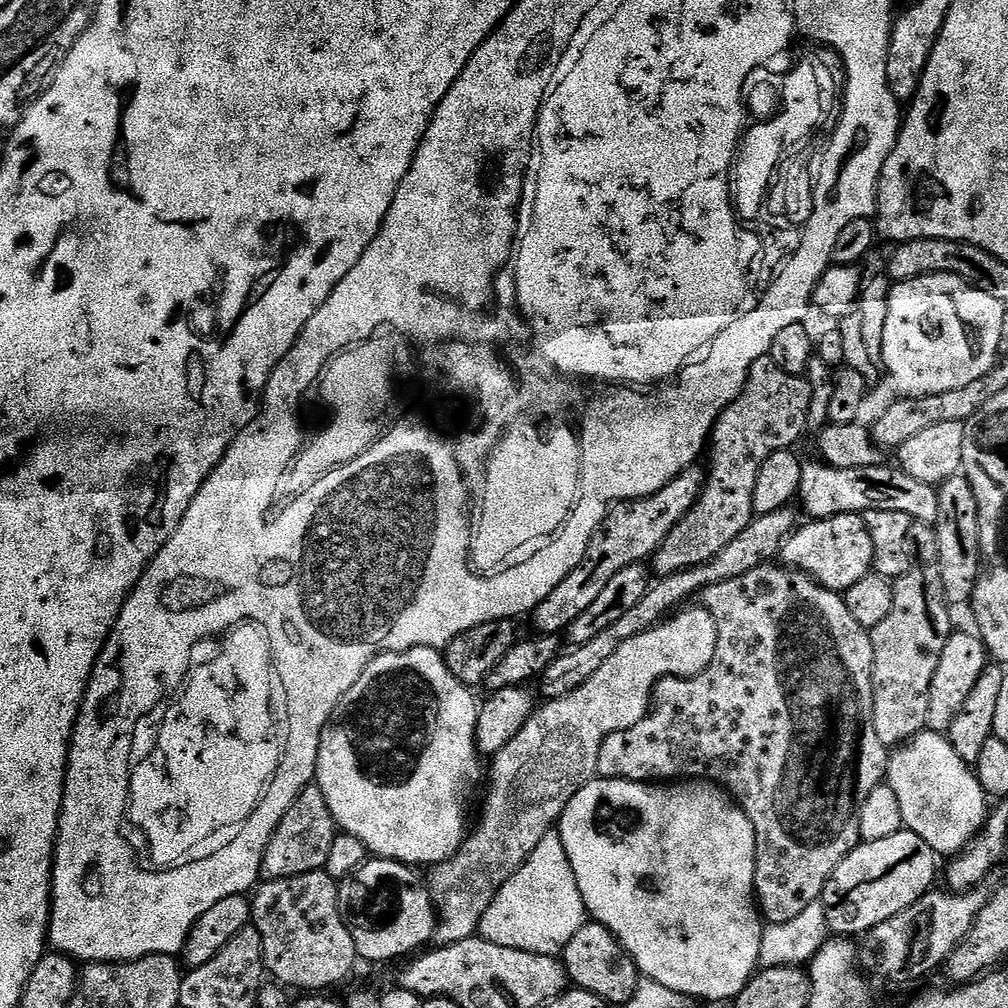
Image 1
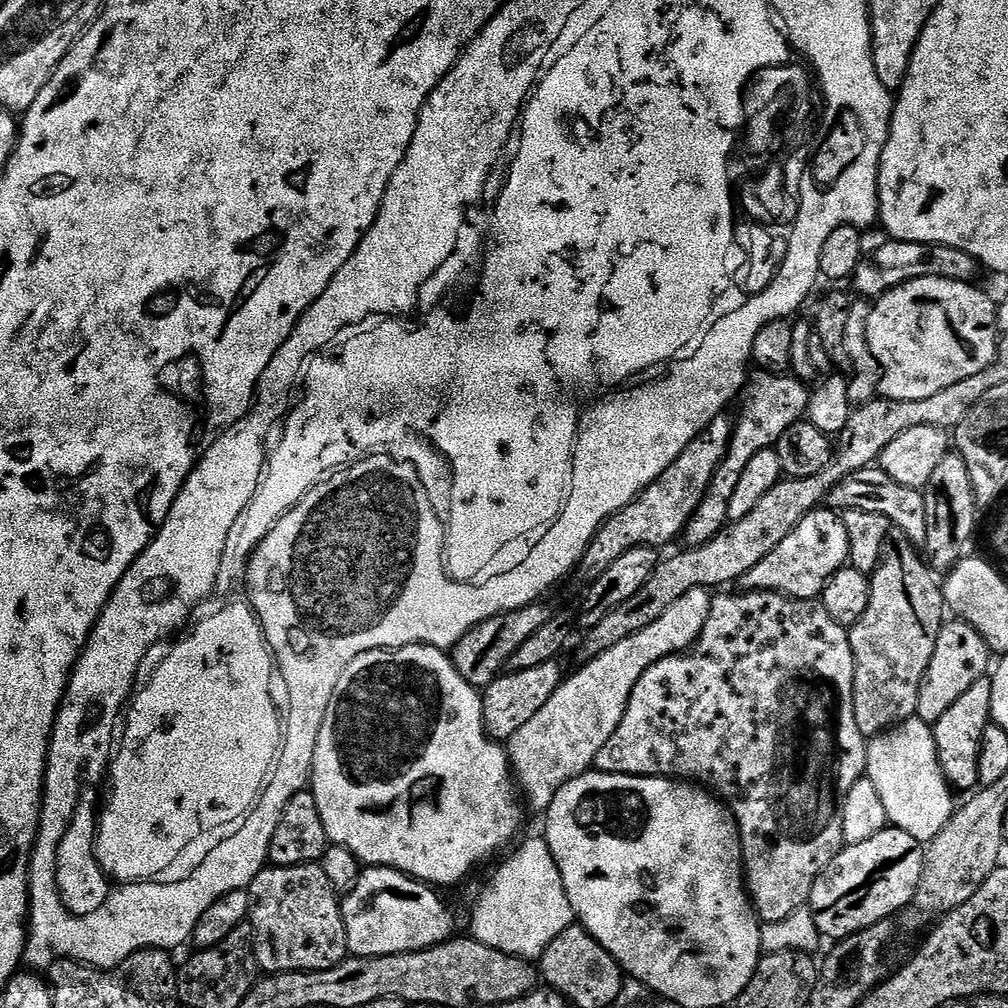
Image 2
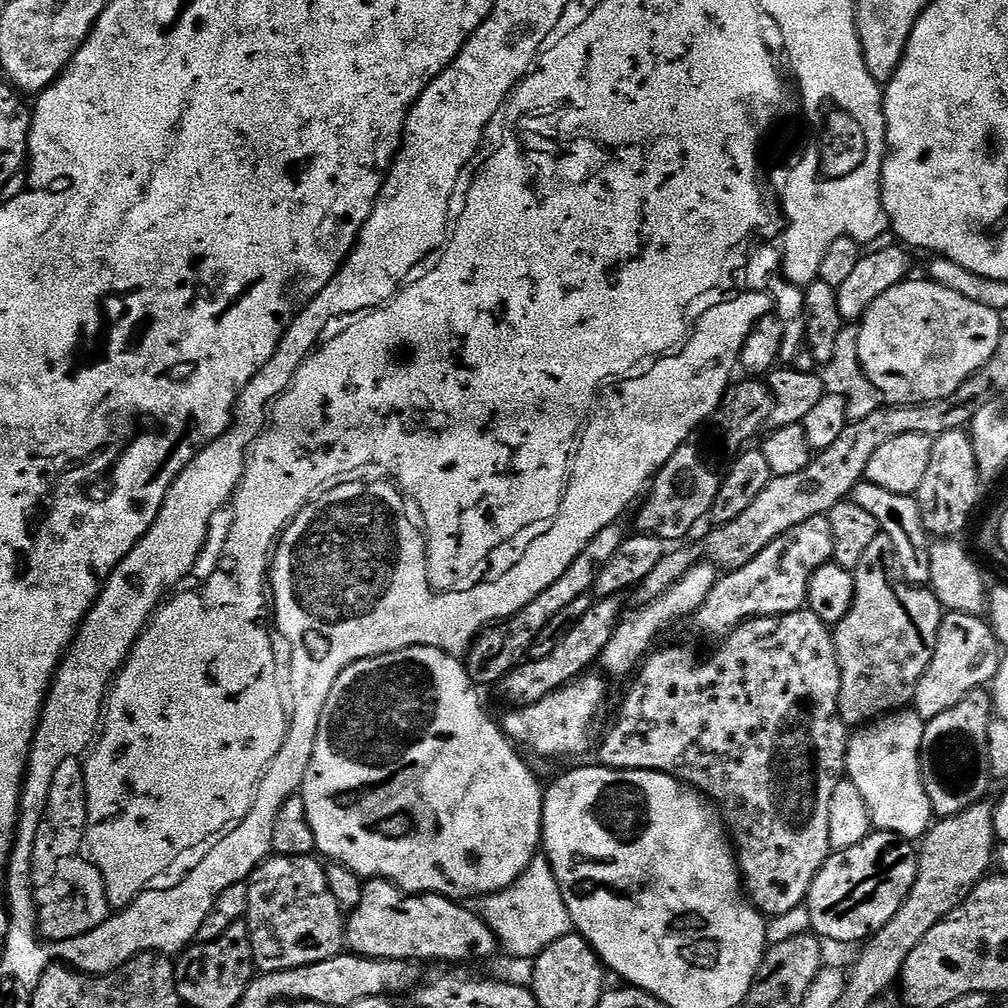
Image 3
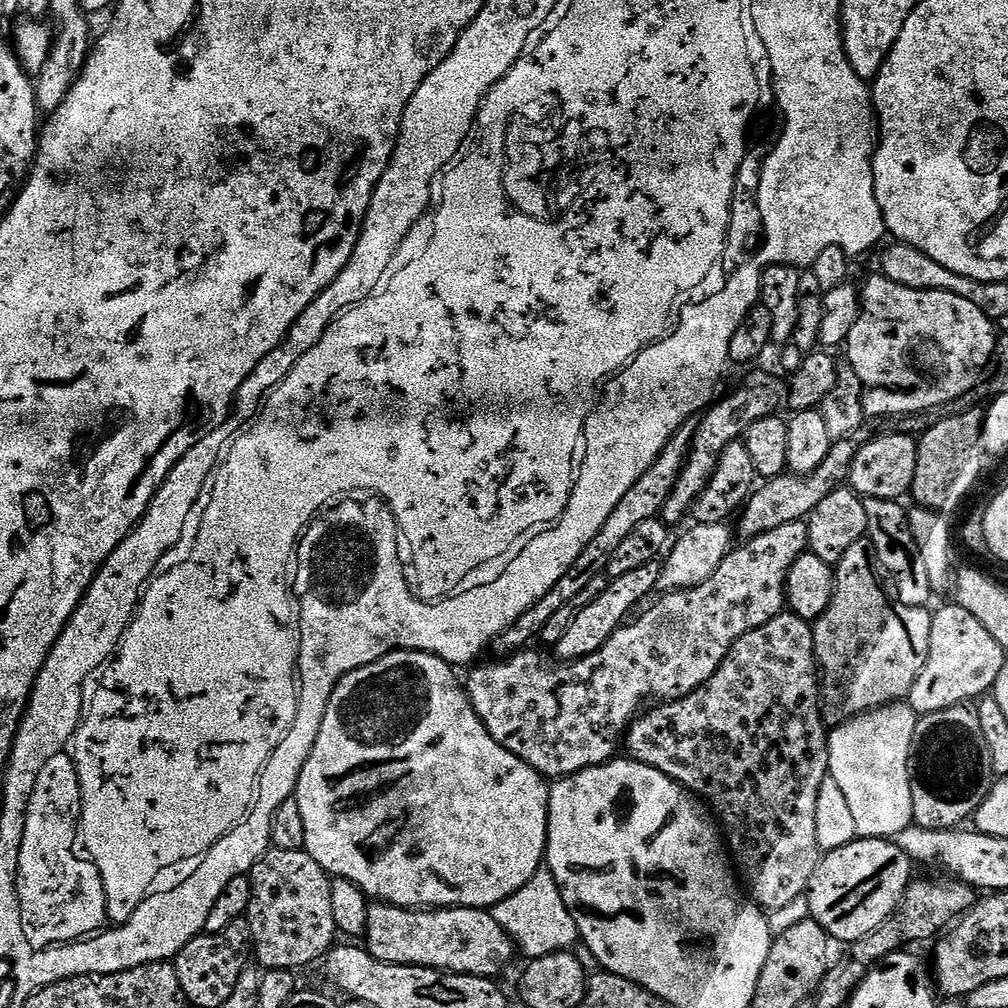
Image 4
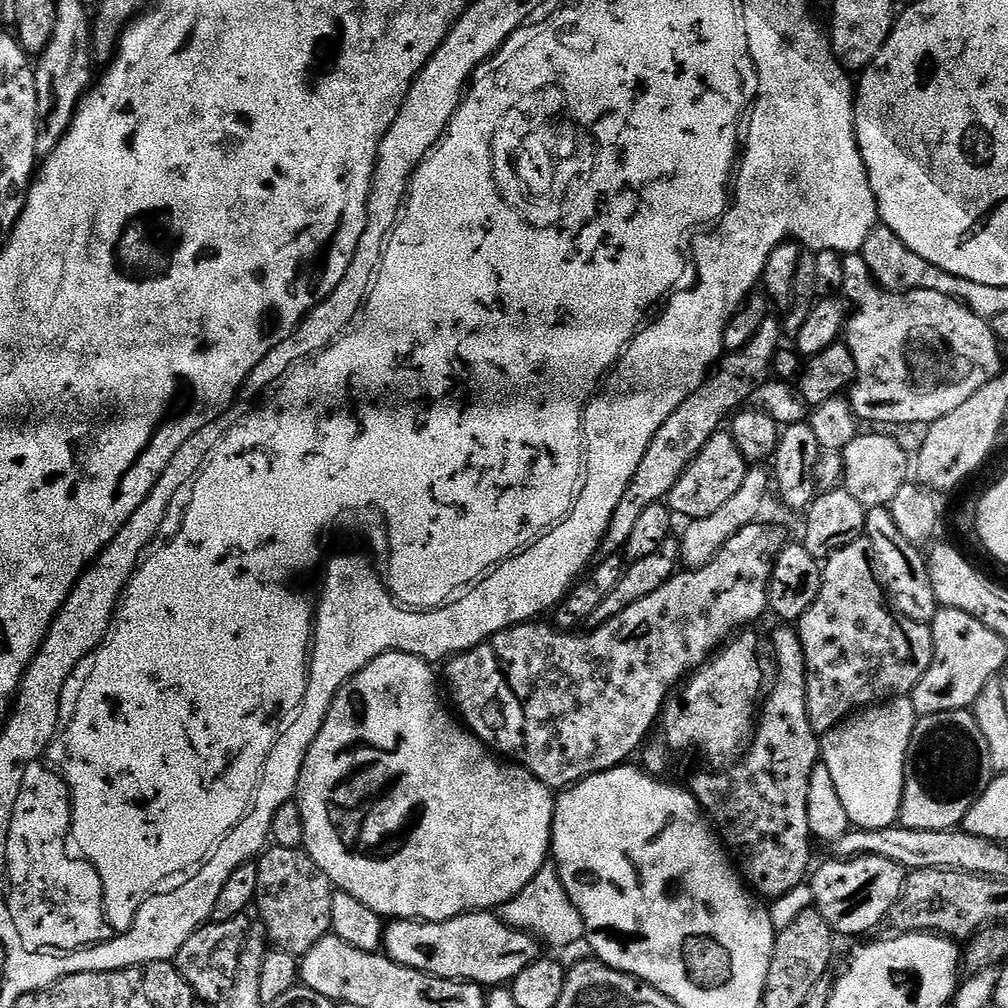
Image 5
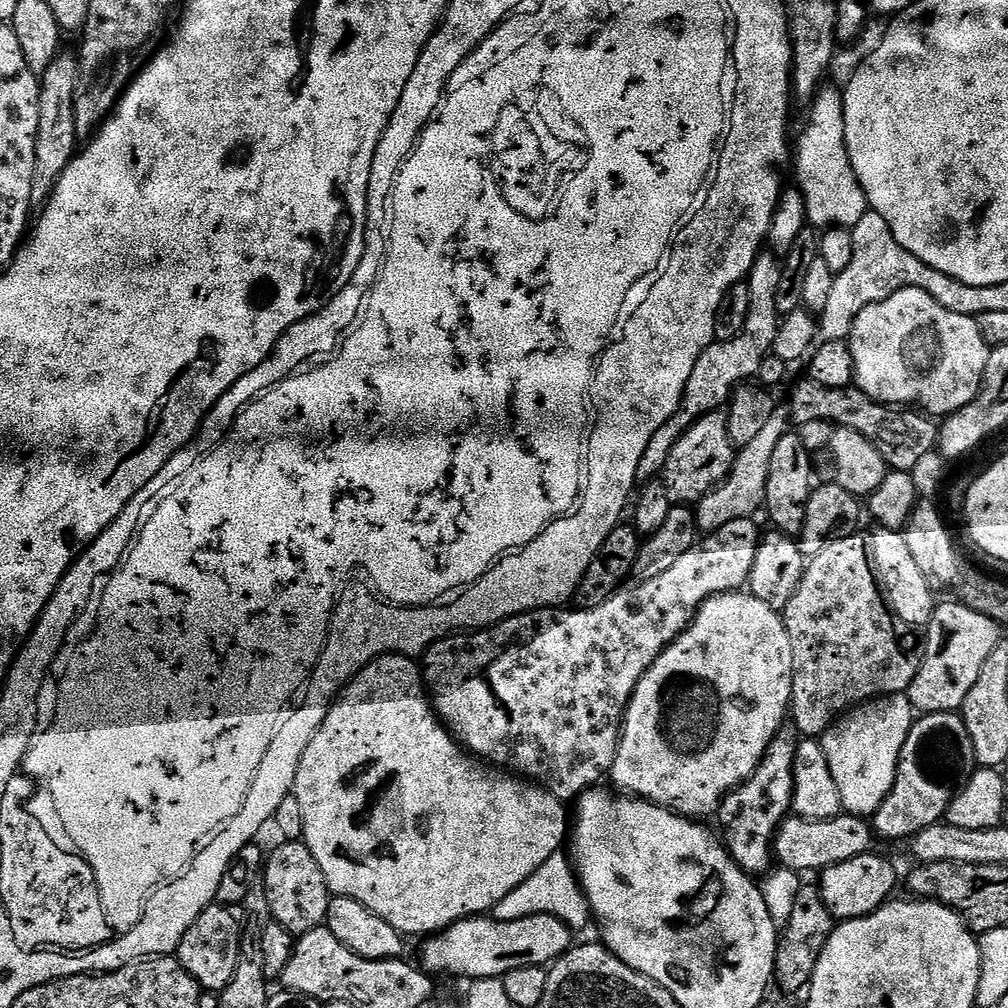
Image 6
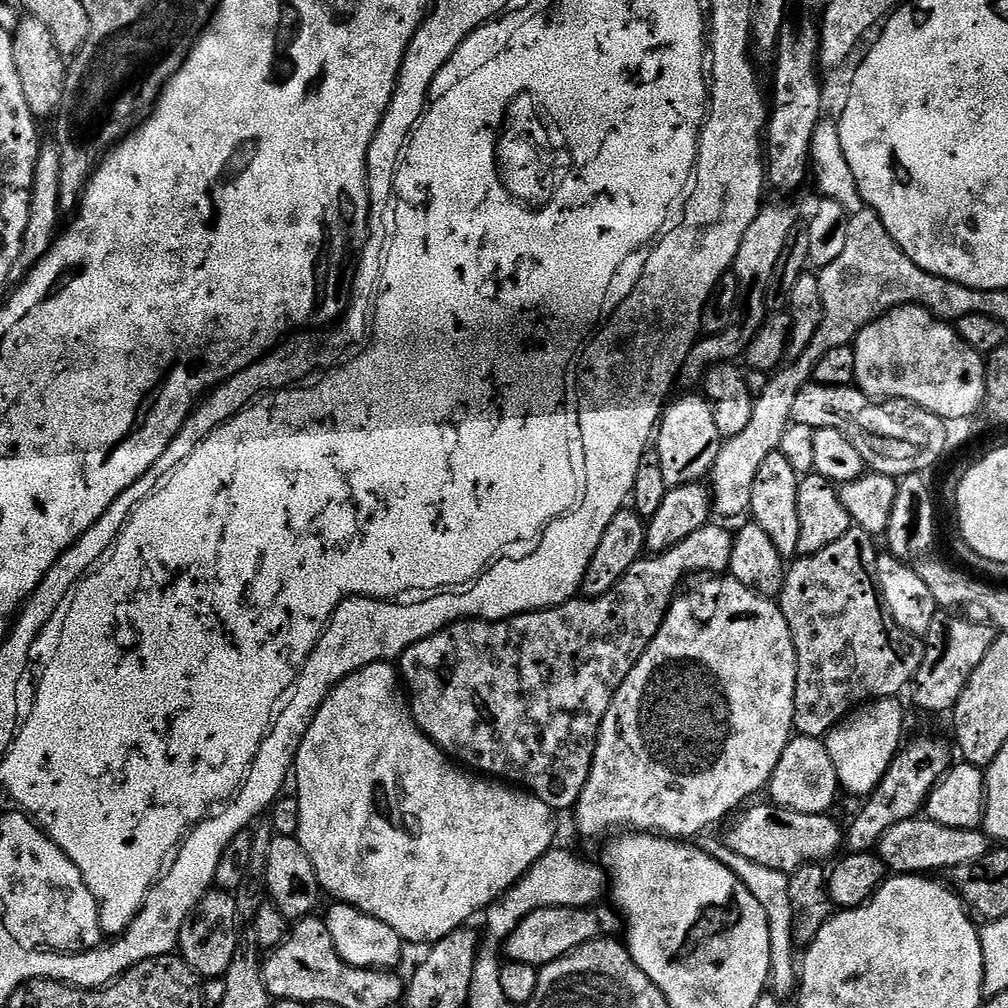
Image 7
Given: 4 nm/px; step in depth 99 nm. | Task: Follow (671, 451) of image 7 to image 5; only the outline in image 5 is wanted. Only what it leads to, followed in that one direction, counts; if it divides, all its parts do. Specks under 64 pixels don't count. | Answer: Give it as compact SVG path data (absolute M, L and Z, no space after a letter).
M731 431L716 432L688 463L688 469L674 482L674 486L668 491L666 503L677 517L685 516L683 518L685 521L706 518L738 492L749 467L748 461L738 450Z

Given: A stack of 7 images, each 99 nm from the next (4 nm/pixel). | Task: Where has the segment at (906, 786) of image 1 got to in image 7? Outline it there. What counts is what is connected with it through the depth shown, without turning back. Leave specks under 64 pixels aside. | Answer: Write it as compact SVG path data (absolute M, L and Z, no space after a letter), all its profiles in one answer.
M896 698L870 700L828 731L824 745L826 750L830 750L830 762L834 762L840 787L845 793L853 792L859 798L867 798L876 791L884 775L888 773L896 753L906 740L904 708L900 702Z

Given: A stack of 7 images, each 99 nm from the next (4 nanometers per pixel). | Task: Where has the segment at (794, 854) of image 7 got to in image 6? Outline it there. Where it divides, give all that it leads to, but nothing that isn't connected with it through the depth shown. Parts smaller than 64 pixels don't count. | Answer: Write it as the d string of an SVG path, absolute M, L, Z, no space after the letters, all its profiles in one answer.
M792 814L783 820L776 831L774 856L783 867L807 874L811 868L833 868L842 862L850 862L850 858L869 855L873 851L872 840L872 825L862 816L841 814L829 820L803 820Z

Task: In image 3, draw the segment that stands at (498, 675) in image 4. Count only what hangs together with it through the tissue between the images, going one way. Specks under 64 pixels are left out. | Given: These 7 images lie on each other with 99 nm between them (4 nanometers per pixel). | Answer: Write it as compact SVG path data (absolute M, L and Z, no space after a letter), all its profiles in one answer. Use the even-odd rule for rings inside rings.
M827 516L806 518L806 522L798 522L798 526L794 526L794 530L786 530L786 534L774 538L774 542L770 542L770 546L766 546L766 550L762 550L762 554L758 554L758 558L754 558L754 562L746 562L746 566L733 572L724 572L710 590L706 602L702 602L702 606L697 610L694 623L706 635L723 638L732 633L742 622L751 620L754 616L781 616L801 611L808 602L808 587L814 570L829 563L833 554L834 534L830 531ZM583 674L568 684L561 686L556 692L552 692L542 698L541 701L533 704L513 707L513 712L508 712L502 719L502 727L505 736L513 744L521 749L530 748L542 756L580 756L592 744L592 723L596 720L596 715L600 712L600 707L604 704L604 695L608 688L604 685L605 677L590 676L592 674Z

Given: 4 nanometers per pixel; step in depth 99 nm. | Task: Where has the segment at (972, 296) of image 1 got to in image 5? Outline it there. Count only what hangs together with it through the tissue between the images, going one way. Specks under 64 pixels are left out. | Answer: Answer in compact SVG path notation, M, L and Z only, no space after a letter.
M848 254L842 259L842 292L849 301L852 299L856 303L856 313L853 316L851 313L846 324L846 343L854 354L854 362L856 363L856 378L850 388L850 393L852 392L850 403L852 413L856 415L857 421L869 420L872 423L869 425L872 426L880 426L876 424L921 424L921 426L927 426L938 418L946 418L946 414L950 414L950 410L958 410L958 406L962 406L962 402L966 402L966 398L970 398L970 394L982 390L982 386L986 386L986 382L990 382L994 377L1000 375L1002 371L1002 365L1000 365L1002 345L997 340L996 335L992 333L991 323L971 312L966 305L959 304L954 298L950 298L946 294L938 294L934 290L889 292L877 284L876 279L872 277L866 266L863 255L860 254Z

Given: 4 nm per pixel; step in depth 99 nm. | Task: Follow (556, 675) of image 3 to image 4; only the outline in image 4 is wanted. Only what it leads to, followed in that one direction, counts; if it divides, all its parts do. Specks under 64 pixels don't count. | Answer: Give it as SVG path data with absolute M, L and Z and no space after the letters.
M646 562L646 566L638 566L638 570L630 570L630 574L622 574L622 578L609 579L606 590L602 590L602 594L598 594L598 598L594 598L590 606L582 606L582 610L574 614L570 626L566 626L566 634L562 634L562 638L558 638L554 646L555 659L560 662L581 660L600 650L629 617L649 599L647 596L657 591L660 569L659 563Z

